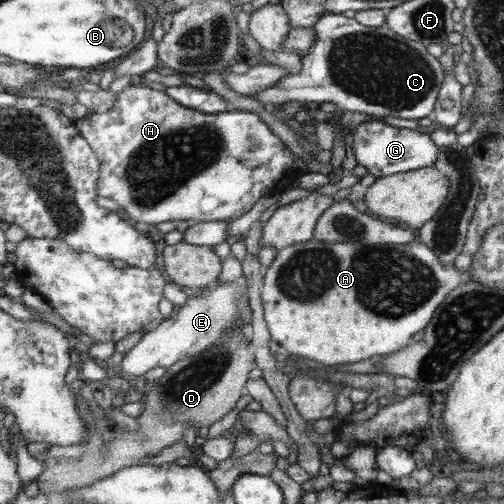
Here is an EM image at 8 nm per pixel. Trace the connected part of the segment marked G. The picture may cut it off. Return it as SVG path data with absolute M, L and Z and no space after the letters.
M374 118L356 128L347 130L352 136L353 152L358 164L365 166L375 178L397 172L408 172L428 166L435 166L439 147L423 129L395 128Z

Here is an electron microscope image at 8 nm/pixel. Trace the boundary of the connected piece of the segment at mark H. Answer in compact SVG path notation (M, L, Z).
M131 84L117 94L116 102L112 109L102 113L90 113L85 118L76 120L77 128L81 134L89 139L90 146L96 151L101 159L100 178L97 182L97 196L109 198L116 201L124 210L124 216L134 218L138 222L148 222L148 224L158 224L160 222L168 222L175 220L176 223L181 220L196 220L196 223L226 221L237 219L246 214L259 198L266 194L282 193L297 184L299 172L294 170L294 158L290 154L290 149L282 142L281 137L274 132L269 124L260 120L260 115L252 114L246 111L222 112L219 114L203 114L198 110L191 110L189 107L182 106L171 95L166 94L166 91L155 90L147 87L146 84Z

